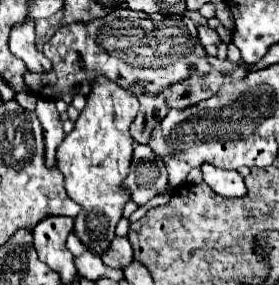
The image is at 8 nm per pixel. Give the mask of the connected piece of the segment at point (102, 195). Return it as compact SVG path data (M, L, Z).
M98 77L92 81L92 93L86 95L86 107L74 123L74 129L56 149L56 165L64 173L66 193L82 207L74 219L74 233L94 253L104 253L108 249L108 243L114 239L114 227L122 217L126 201L130 199L120 185L128 175L132 159L134 139L128 127L136 113L136 95L124 91L106 77Z

